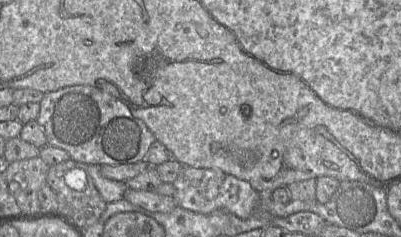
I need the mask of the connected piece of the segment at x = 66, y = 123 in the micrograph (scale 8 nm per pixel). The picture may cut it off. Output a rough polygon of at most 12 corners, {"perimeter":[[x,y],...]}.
{"perimeter":[[88,85],[45,93],[47,145],[87,165],[144,161],[154,134]]}

